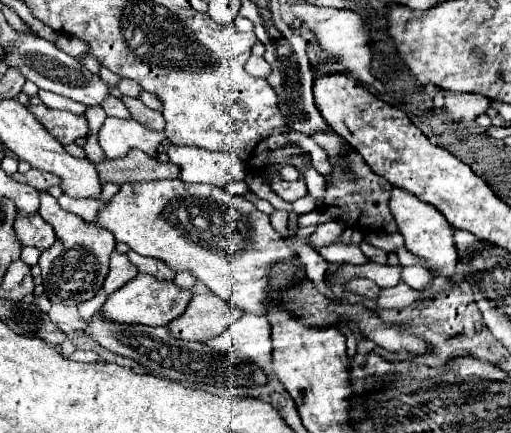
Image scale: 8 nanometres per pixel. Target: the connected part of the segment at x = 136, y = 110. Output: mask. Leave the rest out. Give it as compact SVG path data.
M122 97L122 101L126 103L126 107L130 109L132 117L146 125L148 129L152 131L164 131L164 117L162 117L162 111L154 111L150 107L146 107L140 99L134 99L134 97Z

